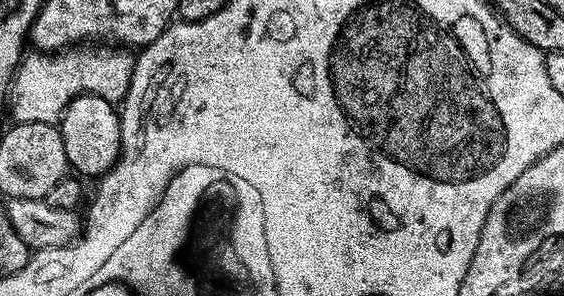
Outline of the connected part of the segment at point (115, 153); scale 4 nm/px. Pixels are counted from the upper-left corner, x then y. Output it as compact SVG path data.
M89 93L74 97L60 117L59 128L70 170L82 178L104 177L121 157L121 119L114 102Z

